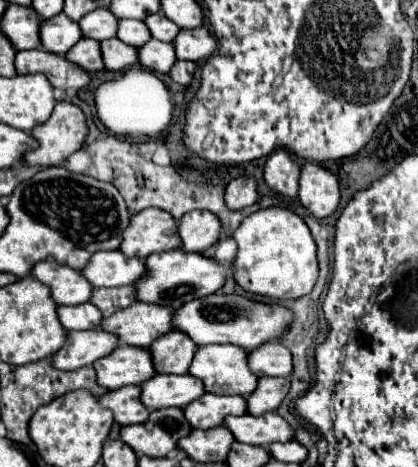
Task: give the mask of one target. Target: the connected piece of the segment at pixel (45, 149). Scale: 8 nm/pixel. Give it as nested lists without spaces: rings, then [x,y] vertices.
[[[61,101],[55,105],[51,119],[37,125],[31,135],[39,141],[39,147],[23,159],[31,165],[61,165],[71,153],[81,149],[87,137],[85,113],[75,103]]]

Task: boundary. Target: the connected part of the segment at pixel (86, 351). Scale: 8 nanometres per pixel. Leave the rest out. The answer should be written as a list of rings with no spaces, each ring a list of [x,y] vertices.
[[[103,329],[89,331],[69,331],[67,343],[53,355],[53,365],[57,369],[69,371],[95,363],[101,357],[107,357],[119,345],[119,337]]]

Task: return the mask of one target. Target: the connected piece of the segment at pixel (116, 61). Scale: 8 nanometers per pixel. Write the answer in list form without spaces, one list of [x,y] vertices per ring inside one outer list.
[[[107,39],[101,43],[103,61],[109,71],[121,71],[125,67],[137,67],[139,65],[139,53],[133,45],[127,45],[123,41]]]

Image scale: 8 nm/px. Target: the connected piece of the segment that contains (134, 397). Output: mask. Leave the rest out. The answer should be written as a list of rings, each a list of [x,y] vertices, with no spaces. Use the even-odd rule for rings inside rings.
[[[127,385],[121,389],[107,391],[99,403],[101,407],[107,407],[113,411],[115,421],[119,425],[131,425],[131,423],[143,423],[151,415],[151,411],[139,401],[141,389],[137,385]]]

